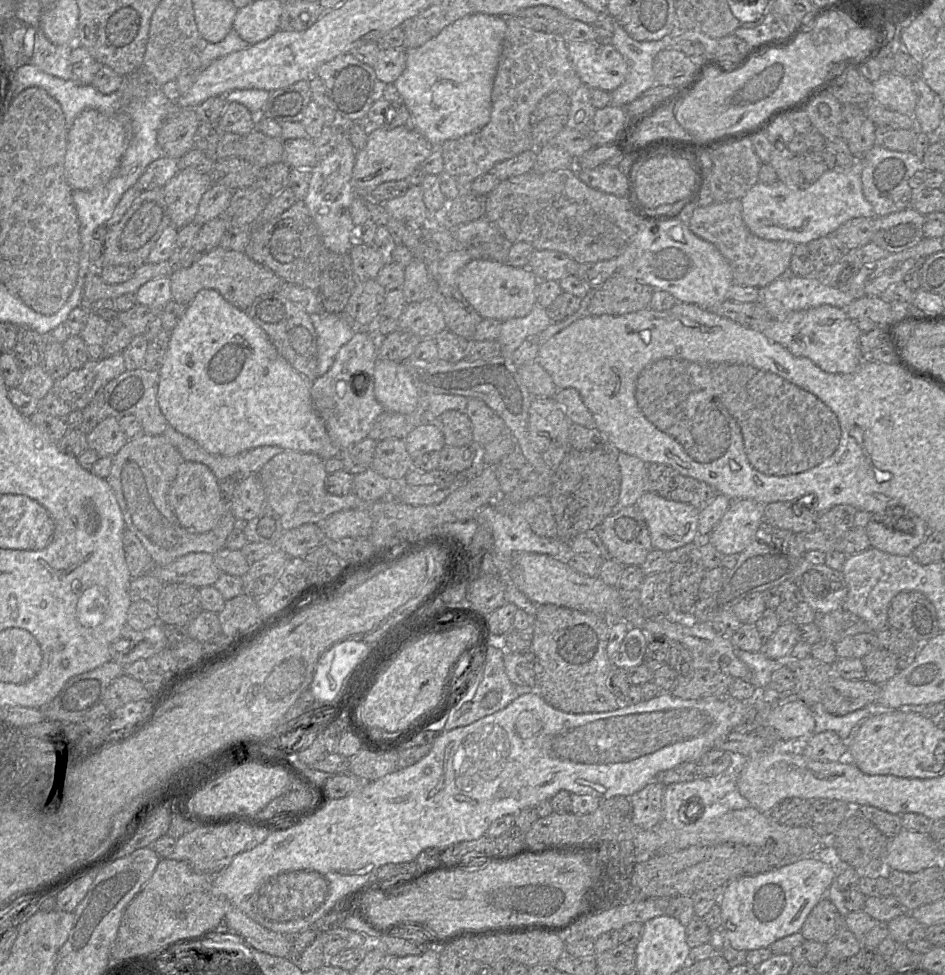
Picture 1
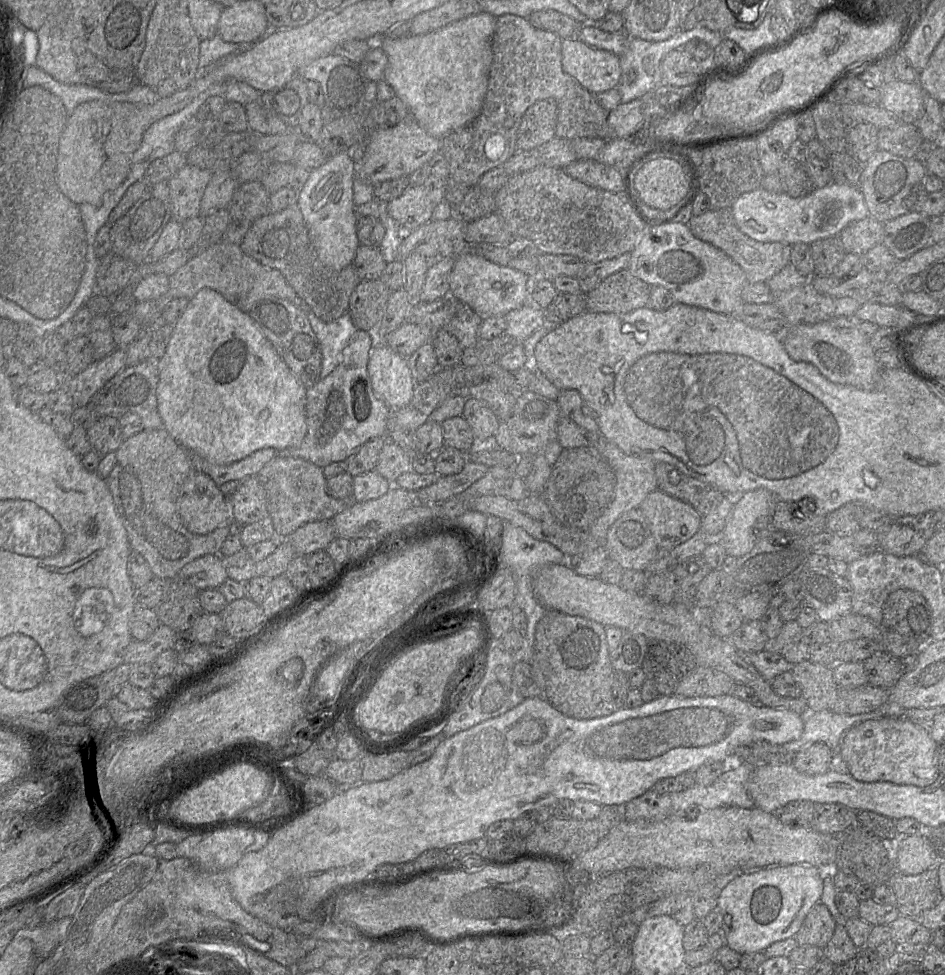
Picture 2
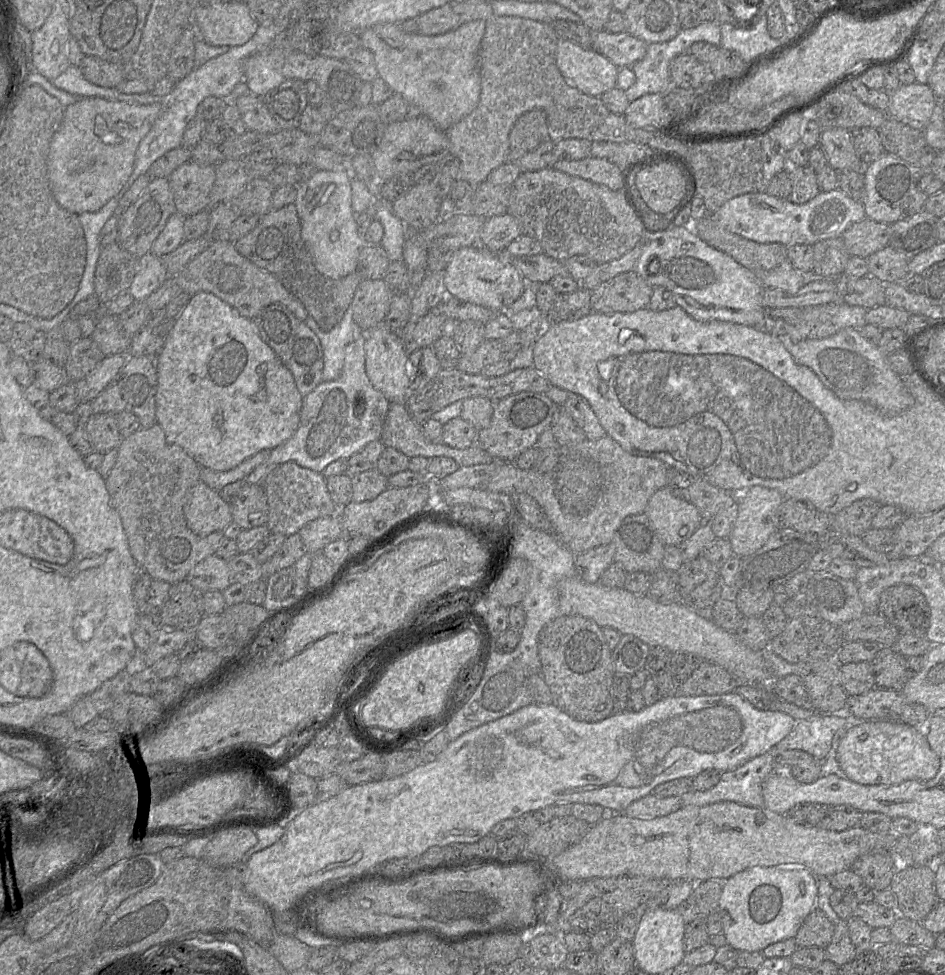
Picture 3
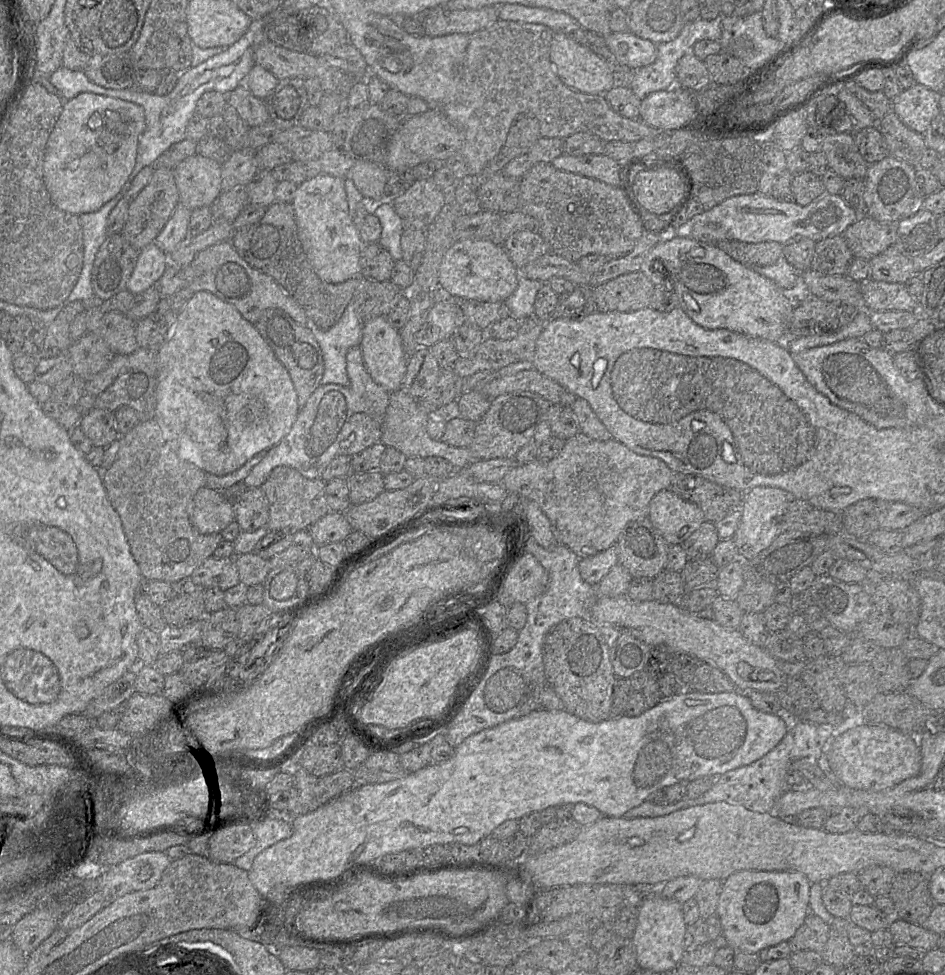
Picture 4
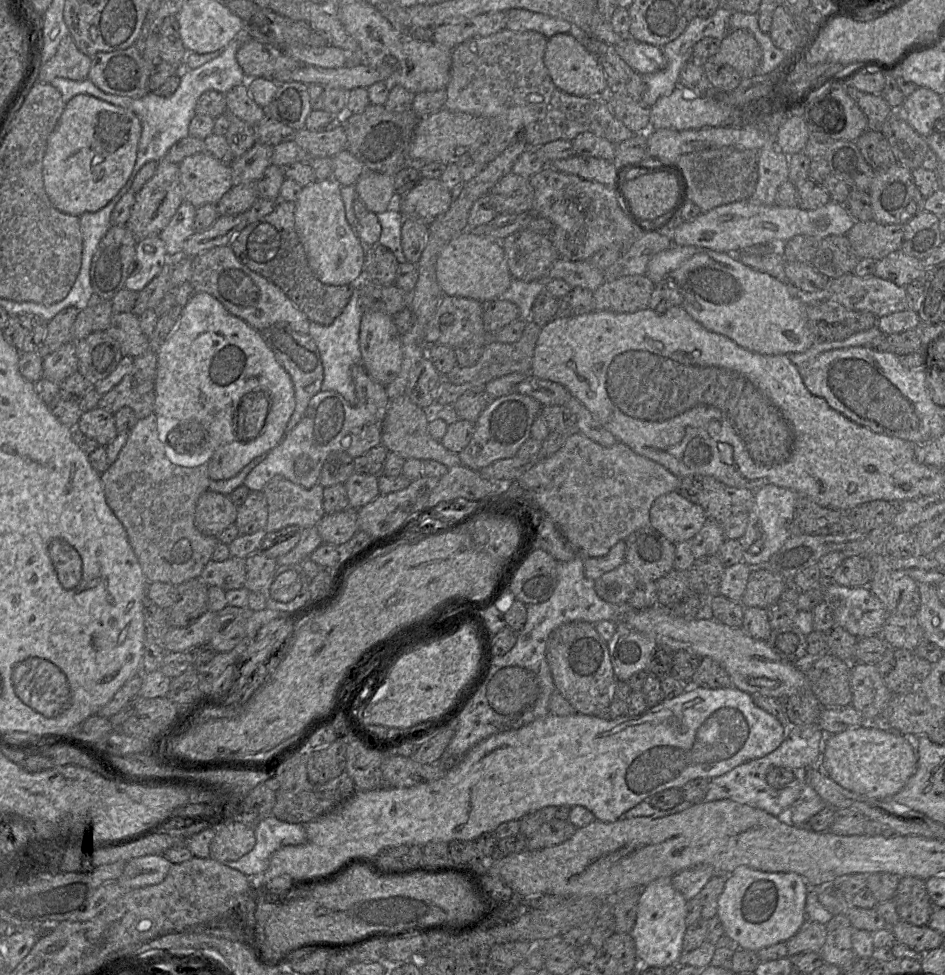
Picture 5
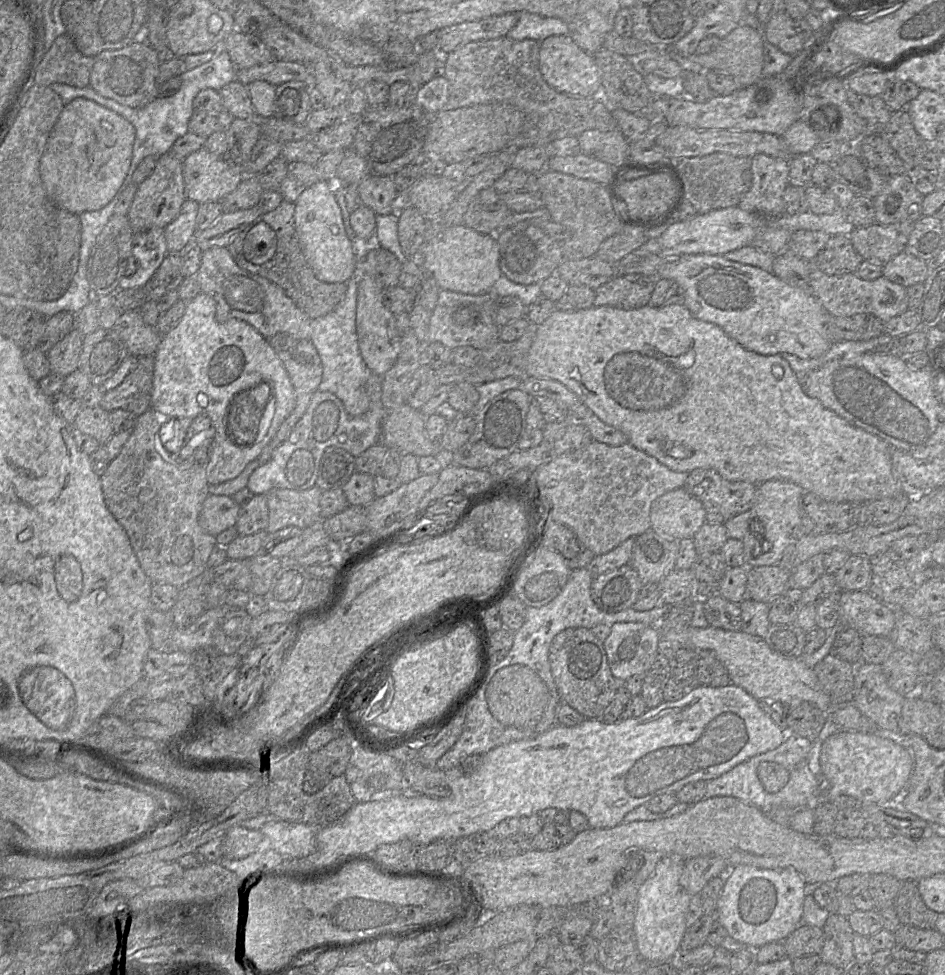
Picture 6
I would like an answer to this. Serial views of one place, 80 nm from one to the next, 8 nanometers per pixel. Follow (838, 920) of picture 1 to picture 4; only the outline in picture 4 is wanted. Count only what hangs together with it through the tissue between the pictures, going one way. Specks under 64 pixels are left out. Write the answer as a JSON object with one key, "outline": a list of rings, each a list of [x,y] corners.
{"outline":[[[809,914],[790,940],[794,951],[821,952],[829,938],[829,924],[814,914]]]}

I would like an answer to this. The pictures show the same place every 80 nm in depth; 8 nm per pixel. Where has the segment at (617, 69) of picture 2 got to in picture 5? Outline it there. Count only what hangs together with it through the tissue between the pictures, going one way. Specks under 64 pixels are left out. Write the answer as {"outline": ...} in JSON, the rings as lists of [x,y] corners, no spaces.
{"outline":[[[578,33],[556,34],[548,39],[544,64],[555,86],[574,96],[604,96],[608,93],[605,72],[598,61],[585,49]]]}

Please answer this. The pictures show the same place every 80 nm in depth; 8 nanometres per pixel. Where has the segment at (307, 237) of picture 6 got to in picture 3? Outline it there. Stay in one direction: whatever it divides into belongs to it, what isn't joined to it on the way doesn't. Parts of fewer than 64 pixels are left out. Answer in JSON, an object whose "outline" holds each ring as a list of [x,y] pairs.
{"outline":[[[346,167],[333,171],[316,170],[307,181],[297,184],[294,204],[301,222],[302,238],[314,259],[317,270],[331,279],[340,279],[357,271],[359,253],[364,245],[352,210],[351,180],[352,174]]]}

